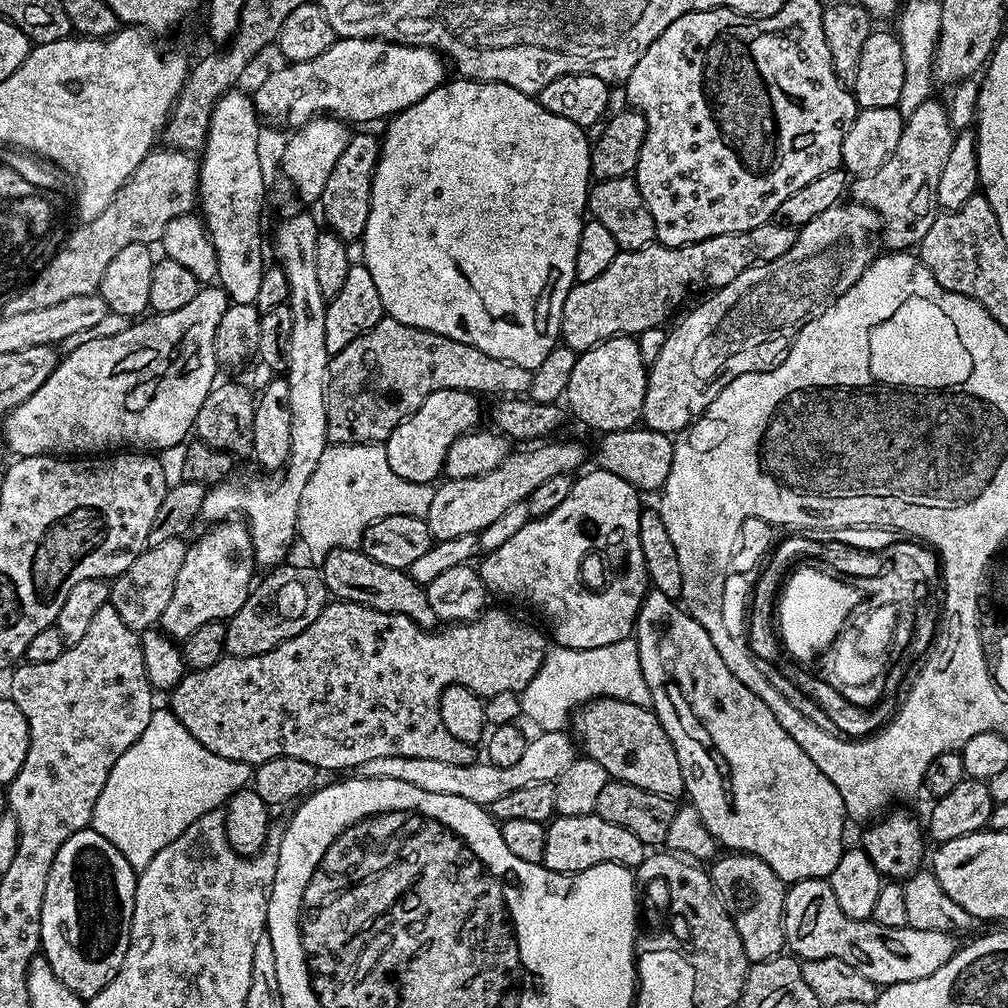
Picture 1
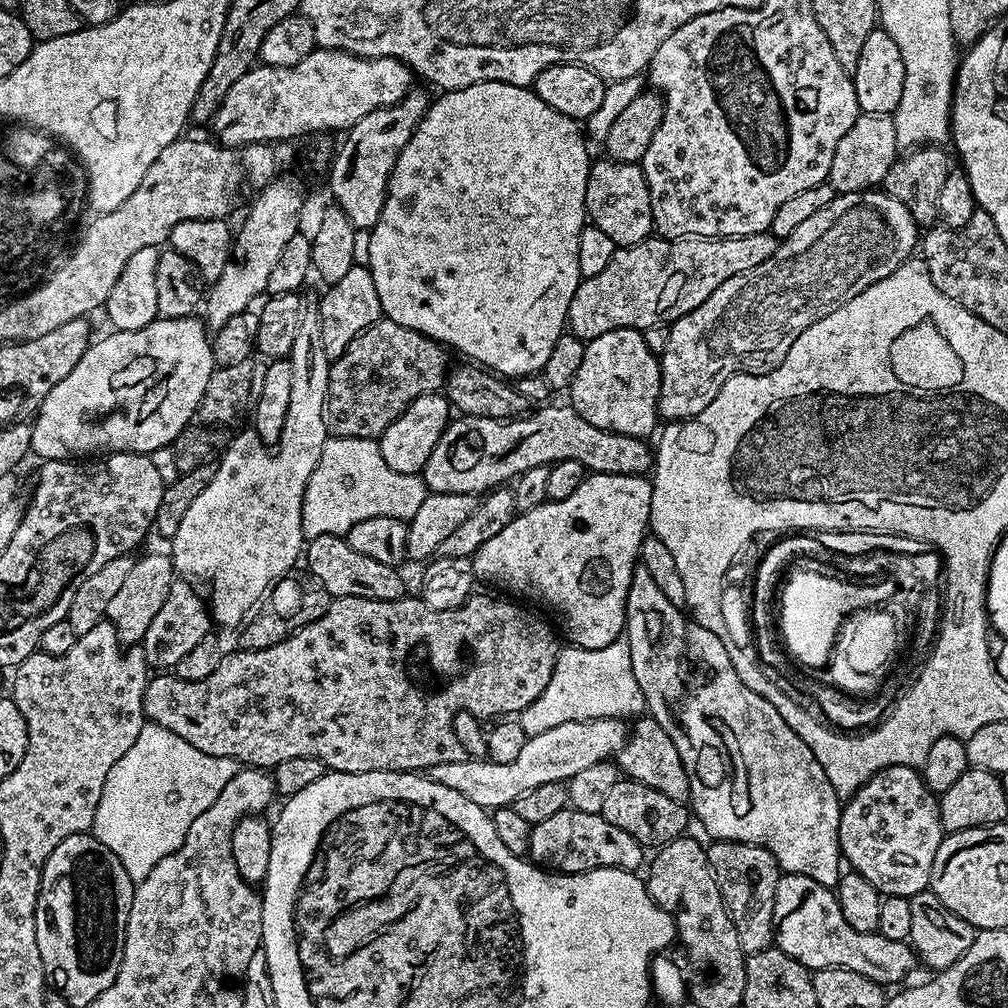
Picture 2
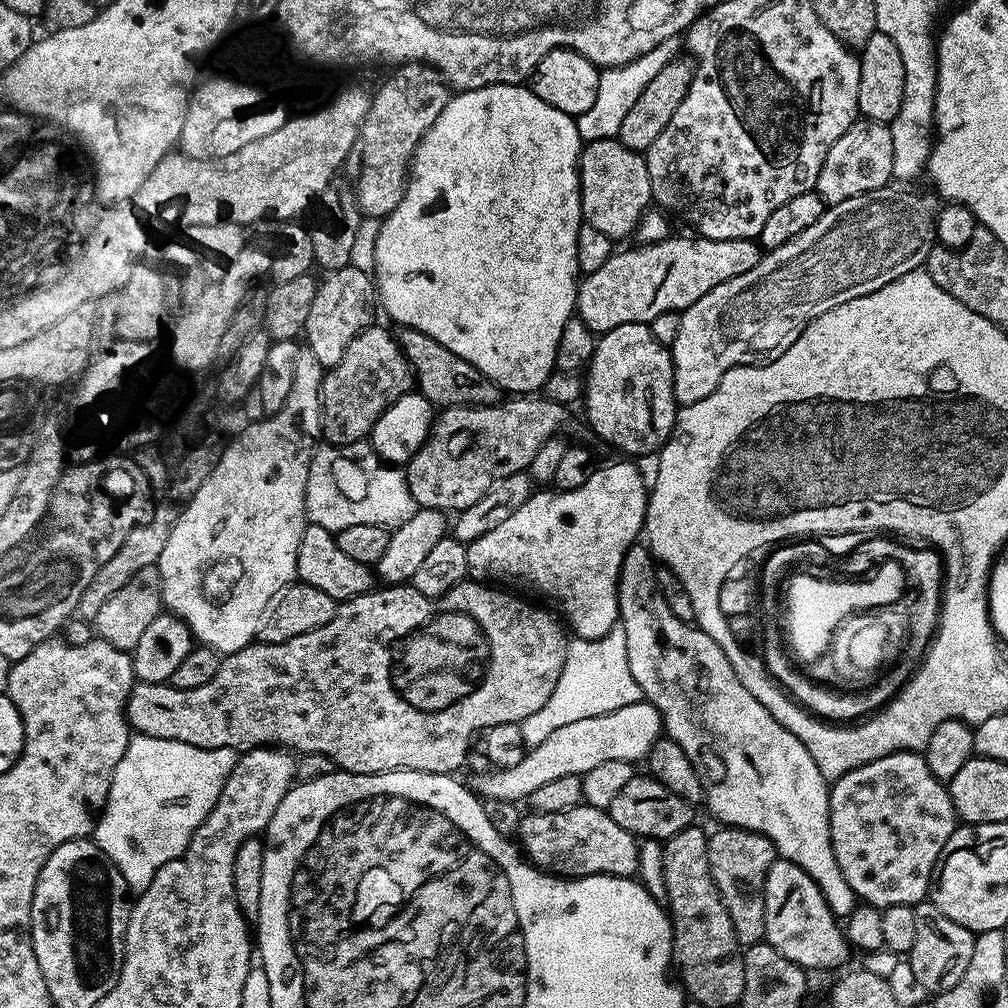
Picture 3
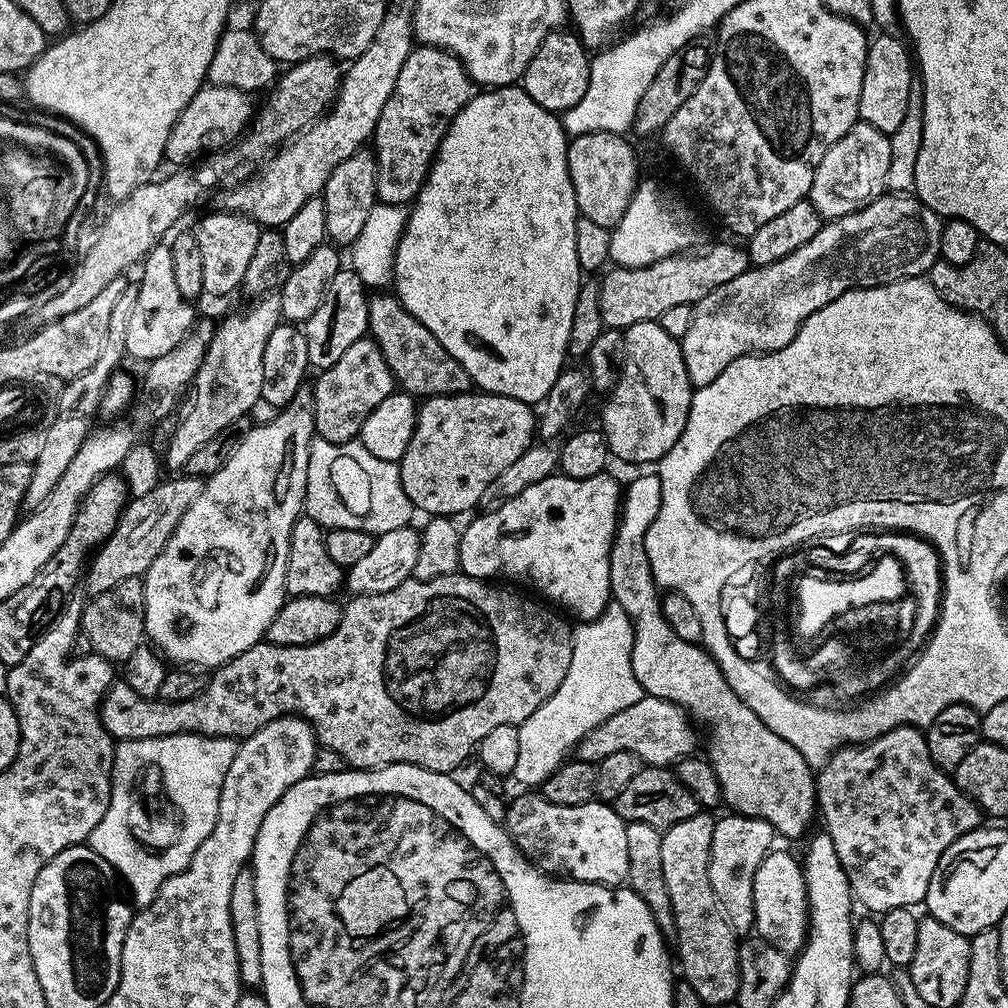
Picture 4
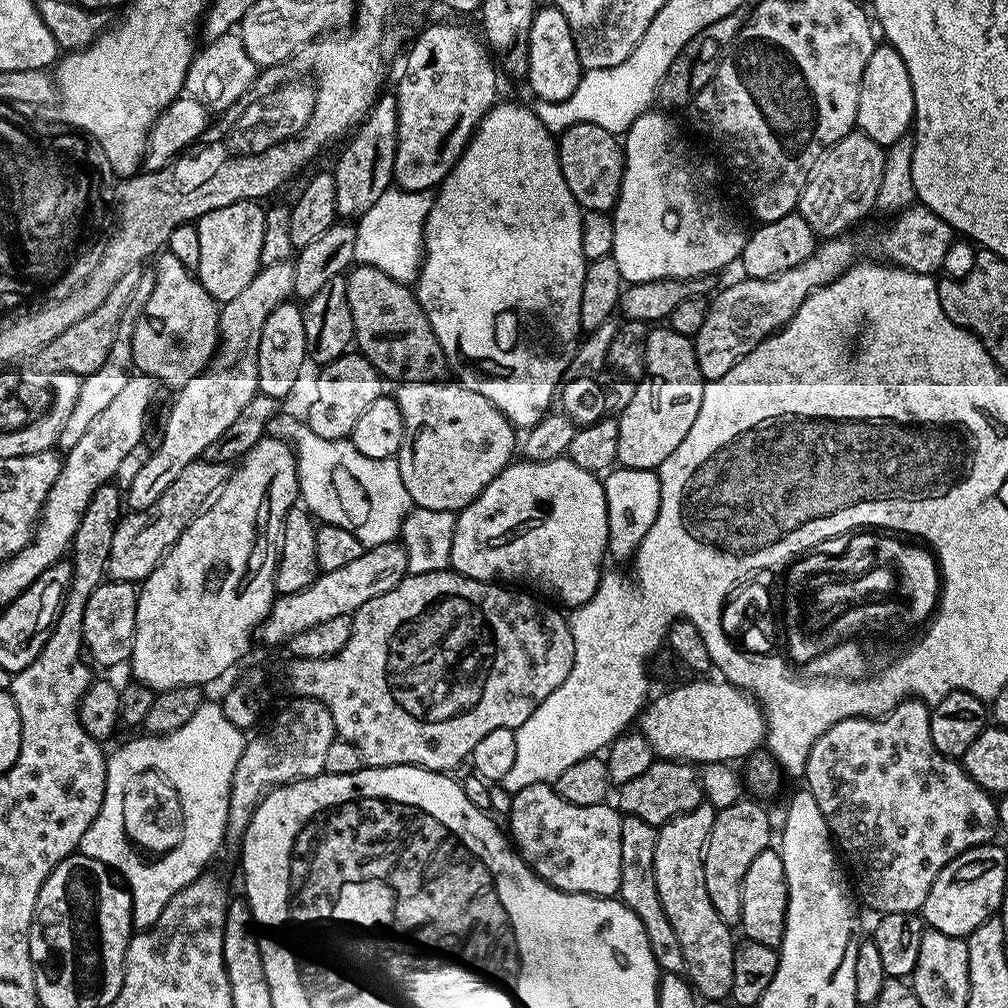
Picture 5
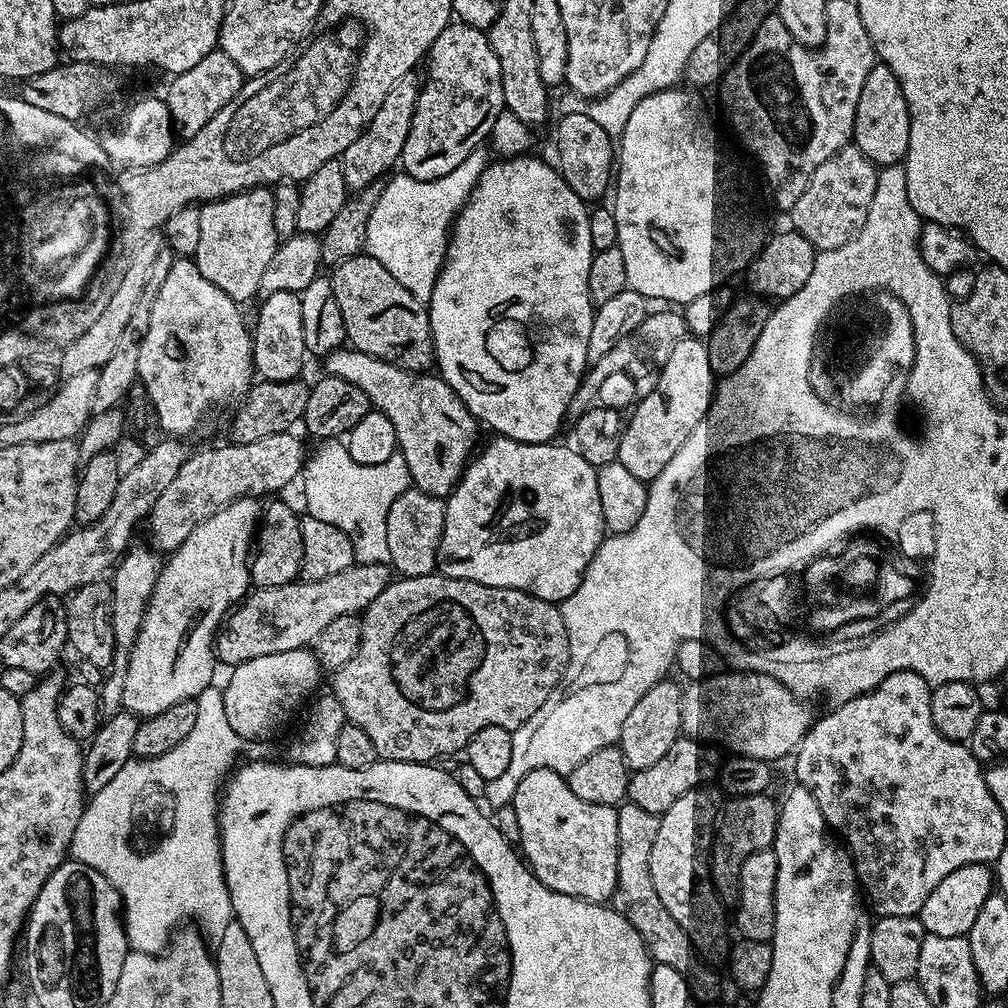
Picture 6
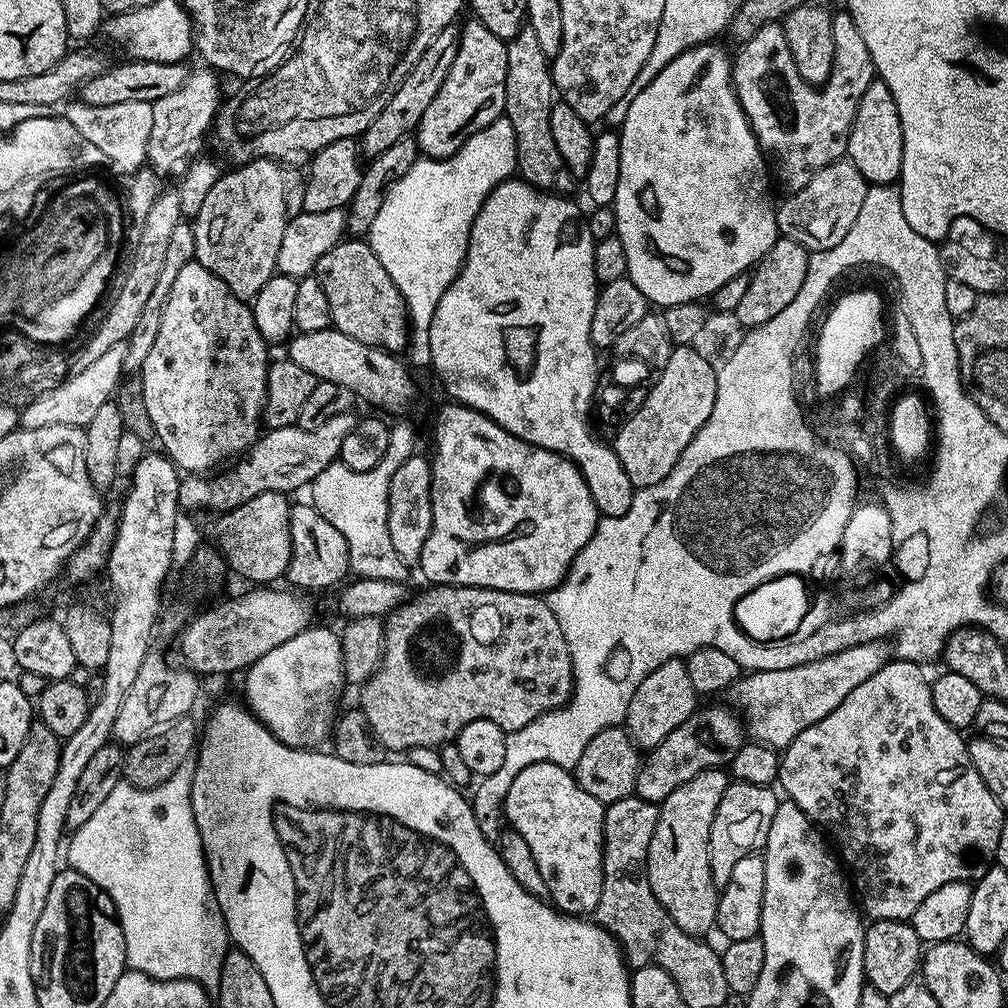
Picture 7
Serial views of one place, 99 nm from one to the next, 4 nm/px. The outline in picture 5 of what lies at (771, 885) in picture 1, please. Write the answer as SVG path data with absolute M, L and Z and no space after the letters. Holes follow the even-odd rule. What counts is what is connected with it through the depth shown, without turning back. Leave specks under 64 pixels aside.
M742 798L738 801L734 806L726 806L725 808L719 809L716 813L716 817L714 818L714 826L710 830L710 838L706 842L706 846L704 847L704 873L706 874L706 890L710 893L710 902L714 902L714 910L718 910L718 918L722 918L722 922L726 922L730 926L739 925L740 919L742 918L742 878L746 878L746 870L750 870L750 862L754 862L754 858L758 858L758 854L762 854L762 850L766 850L770 847L771 838L774 836L774 828L772 832L772 824L768 821L768 812L763 808L760 803L755 799L748 800L749 798Z

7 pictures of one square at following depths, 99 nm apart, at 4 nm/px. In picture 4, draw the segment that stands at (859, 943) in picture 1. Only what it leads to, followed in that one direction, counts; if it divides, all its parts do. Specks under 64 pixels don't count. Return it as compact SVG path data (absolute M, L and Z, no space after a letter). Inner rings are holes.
M773 850L766 858L762 858L762 866L758 866L758 874L754 874L754 932L770 942L778 950L789 954L799 953L808 939L808 891L804 880L804 869L801 861L796 860L788 852Z

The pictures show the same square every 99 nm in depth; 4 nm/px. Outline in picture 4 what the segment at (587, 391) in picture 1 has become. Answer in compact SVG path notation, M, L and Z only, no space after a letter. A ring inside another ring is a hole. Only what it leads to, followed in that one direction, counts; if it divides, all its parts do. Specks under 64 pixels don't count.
M659 320L634 322L634 326L623 329L626 359L618 372L618 379L607 393L608 401L604 404L604 424L602 431L608 440L608 450L613 457L625 460L628 464L655 465L682 438L682 430L686 426L686 418L690 414L693 386L690 374L686 374L686 362L680 349L680 341L670 338L666 330L662 330Z

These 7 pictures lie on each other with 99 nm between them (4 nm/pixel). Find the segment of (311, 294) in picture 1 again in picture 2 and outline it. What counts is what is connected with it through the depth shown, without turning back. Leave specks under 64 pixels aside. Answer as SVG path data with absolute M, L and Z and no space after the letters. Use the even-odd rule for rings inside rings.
M308 306L304 309L290 359L294 366L290 410L286 413L282 438L274 448L276 456L268 453L271 452L269 445L264 444L256 432L245 430L237 436L235 433L219 457L214 478L210 478L210 486L206 486L206 490L202 490L202 494L194 498L190 510L186 510L182 523L178 525L178 534L170 537L173 569L179 575L180 572L184 575L181 577L197 576L212 587L210 615L219 627L221 624L224 628L239 629L249 619L253 609L269 595L272 585L295 569L292 567L299 556L301 559L302 549L306 544L302 530L304 491L310 482L310 474L314 474L322 458L324 443L330 438L326 419L330 361L326 358L326 350L322 346L322 322L315 307Z

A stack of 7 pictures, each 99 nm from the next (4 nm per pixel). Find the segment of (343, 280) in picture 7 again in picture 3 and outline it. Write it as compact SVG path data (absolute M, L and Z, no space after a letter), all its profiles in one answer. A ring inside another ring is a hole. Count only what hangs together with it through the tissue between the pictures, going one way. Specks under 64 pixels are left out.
M401 327L398 332L400 347L404 355L412 361L418 373L418 390L437 409L446 408L485 408L491 404L499 404L502 400L502 390L482 370L470 366L466 358L458 358L442 342L430 338L430 334L419 332L413 328Z

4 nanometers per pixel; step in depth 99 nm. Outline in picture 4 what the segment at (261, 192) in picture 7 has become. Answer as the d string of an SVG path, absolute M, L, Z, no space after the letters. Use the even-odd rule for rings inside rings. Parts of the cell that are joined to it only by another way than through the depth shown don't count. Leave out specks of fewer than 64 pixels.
M215 211L202 217L194 225L198 247L202 253L202 286L209 297L228 296L241 287L262 231L261 225L251 216L242 216L238 212Z

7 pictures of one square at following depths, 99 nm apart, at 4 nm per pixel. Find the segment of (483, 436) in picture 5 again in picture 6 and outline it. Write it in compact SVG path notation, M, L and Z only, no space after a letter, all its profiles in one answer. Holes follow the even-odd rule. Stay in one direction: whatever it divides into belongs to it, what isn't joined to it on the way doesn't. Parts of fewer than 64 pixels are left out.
M351 346L337 348L329 356L323 357L322 364L324 364L323 371L327 375L337 376L346 382L354 382L354 386L358 386L358 390L362 390L362 394L366 394L369 405L375 411L386 414L386 418L390 418L390 422L394 422L398 455L406 458L409 481L420 491L431 496L441 498L451 496L452 489L464 475L464 469L468 467L477 451L476 439L479 438L482 428L476 417L470 414L470 410L464 405L462 398L458 398L458 394L445 382L443 376L428 372L402 370L382 358L362 354L357 348Z

